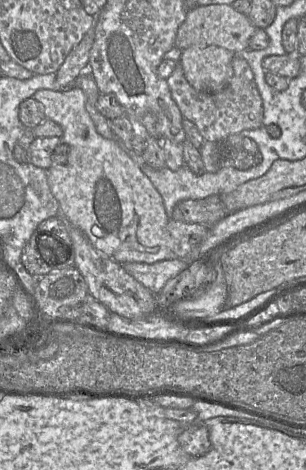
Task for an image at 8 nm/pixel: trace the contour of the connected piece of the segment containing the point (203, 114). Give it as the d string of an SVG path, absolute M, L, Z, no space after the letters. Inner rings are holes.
M235 54L232 67L234 75L229 85L216 93L206 93L193 88L184 76L179 62L166 80L171 95L183 118L193 122L205 141L223 142L229 135L241 133L244 130L257 129L263 121L263 104L254 74L242 57Z

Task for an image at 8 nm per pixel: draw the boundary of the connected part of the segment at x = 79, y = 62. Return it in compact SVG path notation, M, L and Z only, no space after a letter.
M91 28L83 39L70 51L57 70L56 82L60 88L74 85L80 74L88 69L90 50L94 42L94 28Z

